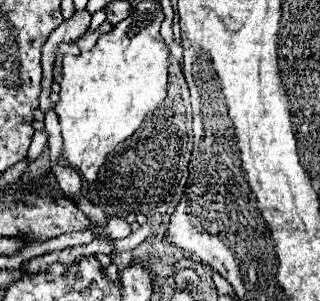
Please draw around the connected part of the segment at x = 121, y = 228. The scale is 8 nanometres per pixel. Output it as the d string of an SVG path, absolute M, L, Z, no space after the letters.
M110 218L110 220L106 222L106 228L98 228L98 226L96 226L96 230L98 230L100 234L112 238L112 240L126 238L126 236L132 232L132 230L130 230L130 224L128 224L126 220L122 220L122 218Z

